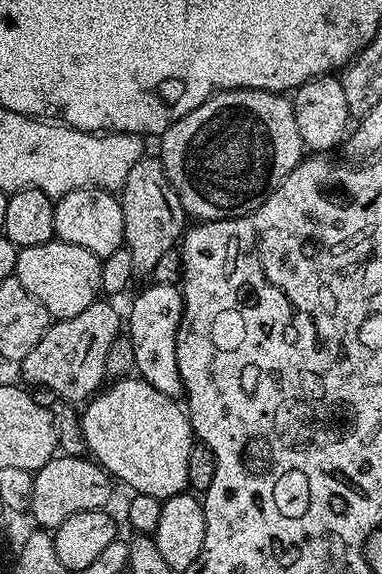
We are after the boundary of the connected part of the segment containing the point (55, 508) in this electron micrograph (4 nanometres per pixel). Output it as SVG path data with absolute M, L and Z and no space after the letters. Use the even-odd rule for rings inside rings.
M53 456L43 468L33 473L32 479L34 488L28 510L30 515L32 514L33 520L36 521L35 525L49 532L55 531L57 526L78 512L105 509L109 505L107 502L112 498L113 479L99 462L88 456Z

